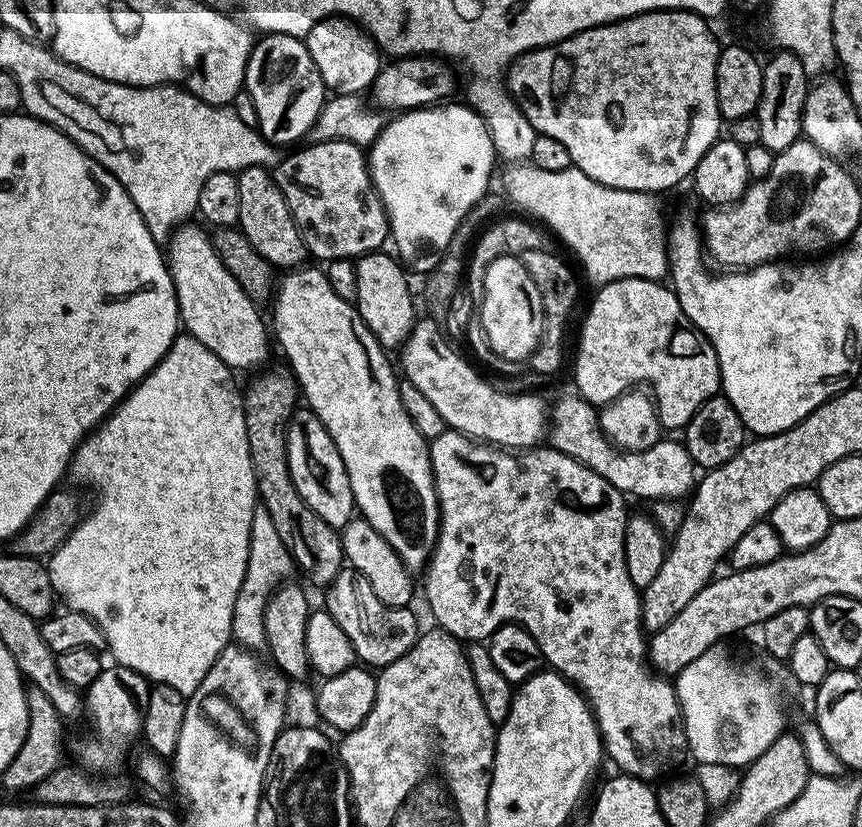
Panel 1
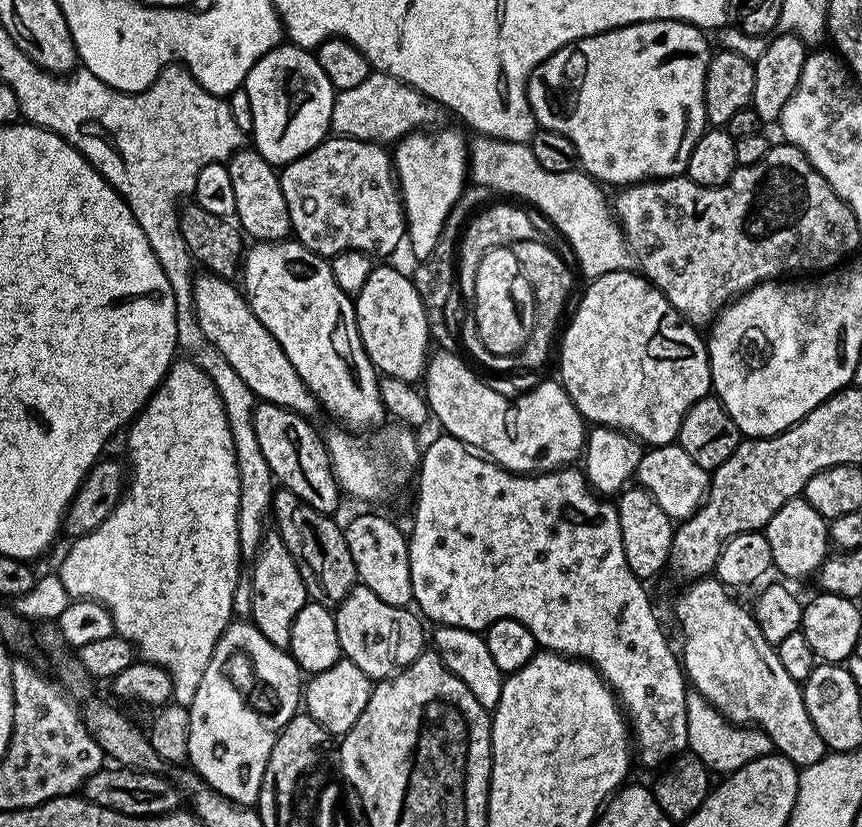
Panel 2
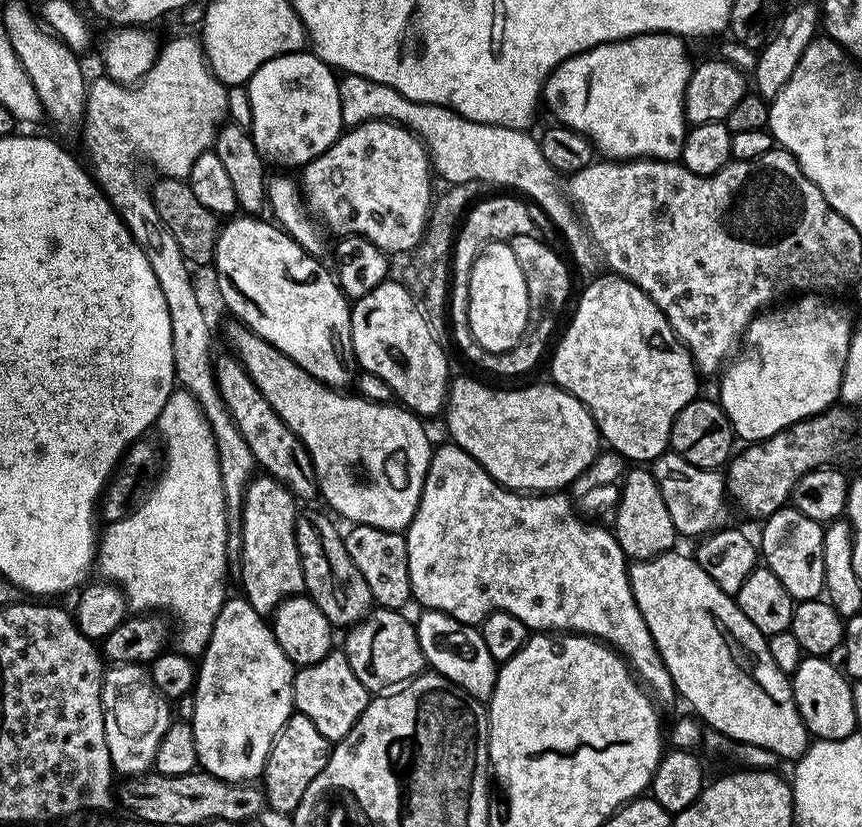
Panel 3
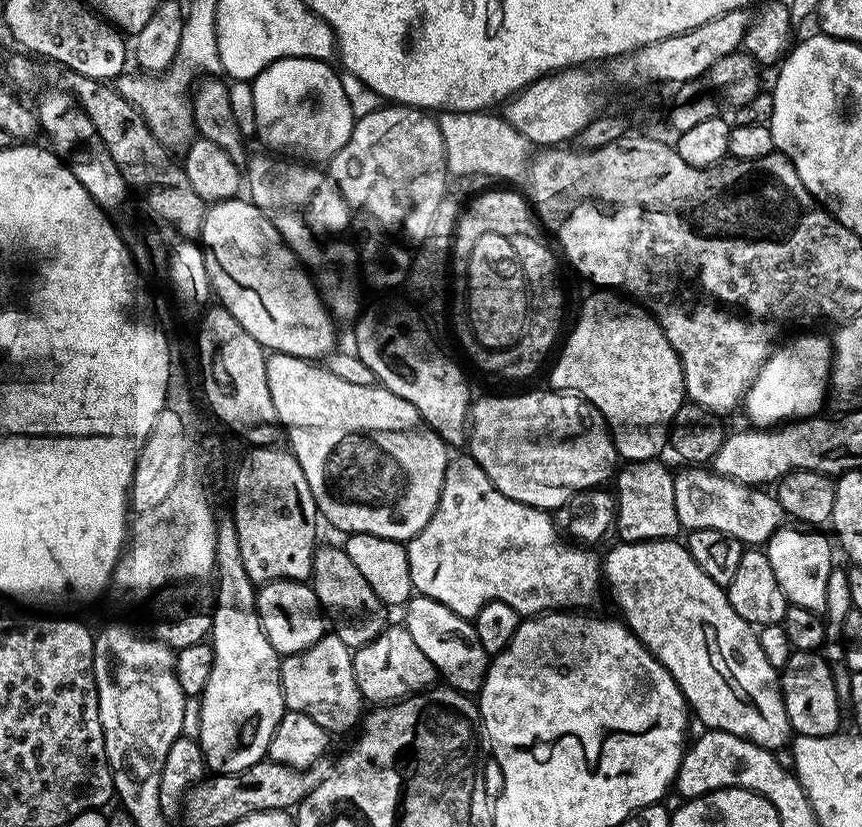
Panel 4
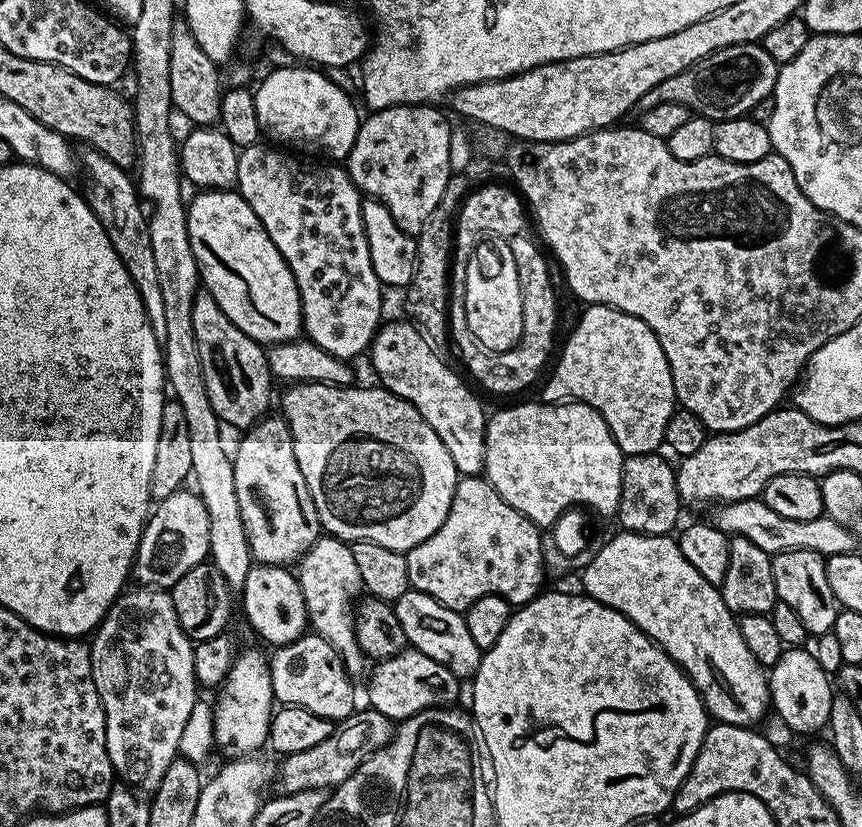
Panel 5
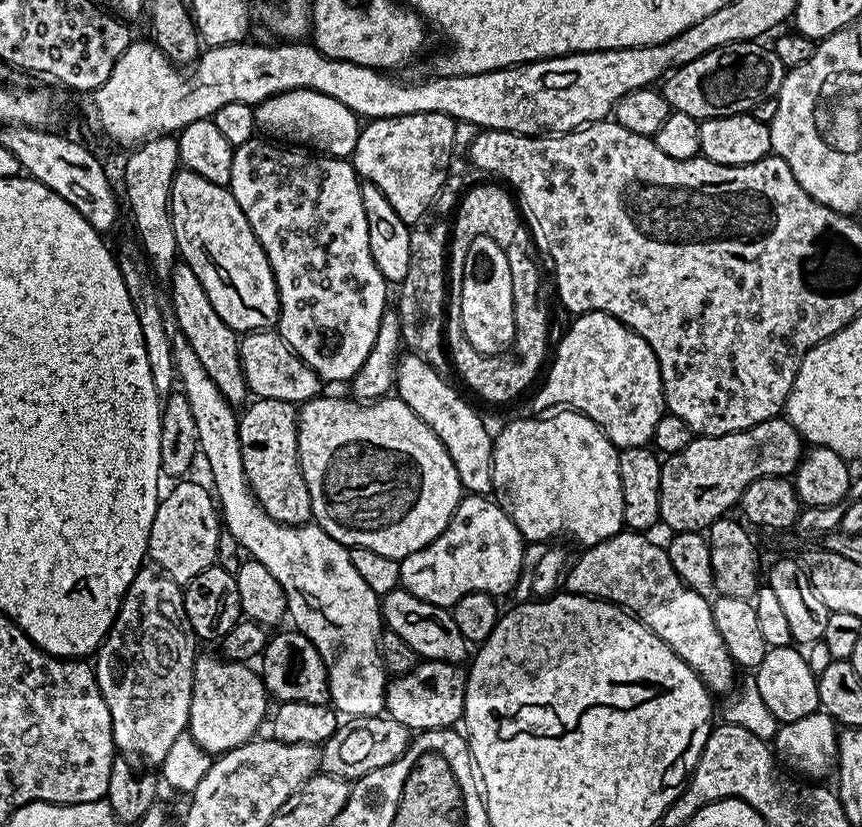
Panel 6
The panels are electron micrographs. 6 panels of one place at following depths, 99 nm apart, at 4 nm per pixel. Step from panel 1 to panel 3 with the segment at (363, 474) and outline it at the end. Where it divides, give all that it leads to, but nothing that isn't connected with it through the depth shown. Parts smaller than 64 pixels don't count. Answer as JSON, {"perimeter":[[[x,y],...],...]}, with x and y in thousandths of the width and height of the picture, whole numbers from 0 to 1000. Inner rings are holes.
{"perimeter":[[[292,259],[275,260],[273,264],[266,265],[263,270],[261,270],[259,274],[256,274],[255,284],[251,287],[251,302],[248,306],[248,325],[251,324],[251,348],[253,352],[255,352],[255,358],[258,362],[260,362],[261,370],[265,371],[266,375],[269,376],[271,381],[274,381],[270,383],[273,383],[273,386],[277,388],[277,391],[282,392],[283,395],[289,397],[290,400],[294,401],[295,404],[299,404],[309,414],[313,414],[314,416],[317,416],[317,418],[319,418],[319,421],[321,421],[324,426],[335,430],[335,433],[338,433],[338,435],[341,437],[342,440],[347,443],[347,445],[349,445],[350,447],[355,447],[357,451],[360,451],[361,455],[363,455],[364,458],[374,461],[376,464],[379,464],[381,468],[383,469],[387,469],[391,472],[403,470],[405,468],[403,464],[406,463],[408,459],[408,445],[411,446],[411,432],[408,428],[408,405],[406,404],[406,394],[408,393],[408,375],[406,371],[406,364],[404,359],[400,358],[398,351],[394,349],[394,345],[389,333],[386,333],[386,330],[382,328],[382,325],[379,329],[379,326],[376,325],[375,322],[371,320],[369,316],[367,316],[370,313],[368,313],[368,311],[363,308],[363,306],[356,305],[356,302],[354,302],[352,297],[343,291],[342,288],[334,284],[334,282],[331,281],[328,276],[321,273],[319,270],[316,268],[312,268],[312,271],[310,271],[309,267],[302,265],[306,264],[298,264],[296,260]]]}

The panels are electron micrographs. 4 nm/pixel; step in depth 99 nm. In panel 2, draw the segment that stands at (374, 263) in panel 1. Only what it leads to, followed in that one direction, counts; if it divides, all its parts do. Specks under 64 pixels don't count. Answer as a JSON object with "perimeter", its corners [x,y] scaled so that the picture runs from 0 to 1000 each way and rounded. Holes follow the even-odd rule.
{"perimeter":[[[450,317],[435,320],[420,351],[411,360],[415,404],[437,451],[479,462],[486,461],[497,443],[499,407],[497,386],[483,343],[471,328],[454,324]]]}

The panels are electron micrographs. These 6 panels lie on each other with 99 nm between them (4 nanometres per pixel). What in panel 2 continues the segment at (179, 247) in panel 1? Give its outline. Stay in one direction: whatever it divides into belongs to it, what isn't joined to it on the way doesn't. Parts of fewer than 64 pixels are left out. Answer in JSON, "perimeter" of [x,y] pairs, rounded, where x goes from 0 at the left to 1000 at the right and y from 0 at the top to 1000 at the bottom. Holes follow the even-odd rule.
{"perimeter":[[[232,333],[226,335],[223,346],[223,364],[234,404],[239,404],[244,415],[258,423],[258,433],[271,443],[276,457],[281,457],[281,462],[285,462],[285,467],[290,467],[292,475],[303,485],[361,504],[362,497],[369,493],[367,480],[353,466],[346,447],[341,447],[336,433],[332,433],[327,418],[316,407],[313,399],[299,389],[282,352],[259,334]]]}

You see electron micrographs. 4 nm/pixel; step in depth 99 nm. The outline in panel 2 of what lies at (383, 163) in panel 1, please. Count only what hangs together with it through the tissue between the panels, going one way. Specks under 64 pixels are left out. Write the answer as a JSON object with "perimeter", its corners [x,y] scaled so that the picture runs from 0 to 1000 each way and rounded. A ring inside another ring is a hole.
{"perimeter":[[[515,157],[477,160],[457,179],[457,207],[469,248],[471,295],[478,299],[484,316],[491,317],[503,302],[517,264],[538,233],[545,213],[545,174],[529,160]]]}

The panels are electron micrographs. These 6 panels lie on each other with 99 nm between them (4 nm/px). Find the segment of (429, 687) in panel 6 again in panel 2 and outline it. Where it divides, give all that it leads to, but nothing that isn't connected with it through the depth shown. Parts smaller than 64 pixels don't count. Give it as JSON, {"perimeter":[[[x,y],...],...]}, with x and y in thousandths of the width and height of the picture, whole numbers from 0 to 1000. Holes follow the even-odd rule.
{"perimeter":[[[414,709],[389,736],[398,797],[411,800],[434,825],[449,822],[476,805],[494,784],[493,751],[477,734],[452,733],[434,713]]]}

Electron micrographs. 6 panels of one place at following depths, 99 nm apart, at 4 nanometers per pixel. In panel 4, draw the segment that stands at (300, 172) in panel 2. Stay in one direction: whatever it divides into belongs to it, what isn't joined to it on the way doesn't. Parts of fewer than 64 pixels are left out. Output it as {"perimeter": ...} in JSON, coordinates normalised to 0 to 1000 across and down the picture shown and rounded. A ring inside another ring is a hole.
{"perimeter":[[[442,128],[434,133],[434,138],[425,138],[416,141],[408,151],[408,161],[401,172],[401,177],[397,177],[397,181],[392,181],[392,186],[387,186],[384,193],[379,195],[378,207],[382,215],[392,225],[392,230],[397,235],[397,239],[404,245],[405,253],[423,256],[427,261],[433,261],[437,266],[440,274],[447,282],[456,281],[465,291],[479,290],[483,297],[491,295],[492,290],[499,283],[499,273],[503,273],[503,259],[508,259],[508,244],[513,244],[515,232],[522,221],[522,209],[517,201],[517,181],[515,180],[515,168],[510,157],[509,149],[505,144],[501,145],[495,134],[486,131],[474,131],[472,128]]]}

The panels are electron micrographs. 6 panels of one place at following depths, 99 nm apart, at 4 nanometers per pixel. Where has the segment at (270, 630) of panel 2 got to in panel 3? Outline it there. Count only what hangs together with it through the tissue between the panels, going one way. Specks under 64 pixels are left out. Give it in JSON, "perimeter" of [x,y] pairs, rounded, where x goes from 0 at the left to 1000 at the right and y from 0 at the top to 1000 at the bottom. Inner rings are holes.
{"perimeter":[[[302,573],[283,602],[283,630],[276,640],[278,648],[278,706],[284,726],[311,747],[331,724],[354,715],[352,677],[343,654],[345,601],[332,586],[310,573]]]}

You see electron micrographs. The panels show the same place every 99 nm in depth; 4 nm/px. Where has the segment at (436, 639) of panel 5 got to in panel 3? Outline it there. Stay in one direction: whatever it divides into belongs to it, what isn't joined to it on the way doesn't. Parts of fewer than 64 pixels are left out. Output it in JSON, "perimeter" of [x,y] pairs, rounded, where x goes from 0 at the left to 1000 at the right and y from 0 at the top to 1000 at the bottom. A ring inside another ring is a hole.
{"perimeter":[[[492,738],[486,742],[488,745],[481,746],[480,753],[485,781],[490,781],[495,807],[541,834],[541,839],[545,839],[551,846],[564,849],[568,845],[575,828],[578,800],[568,791],[568,786],[564,786],[564,776],[559,776],[556,758],[531,752],[516,740]]]}

